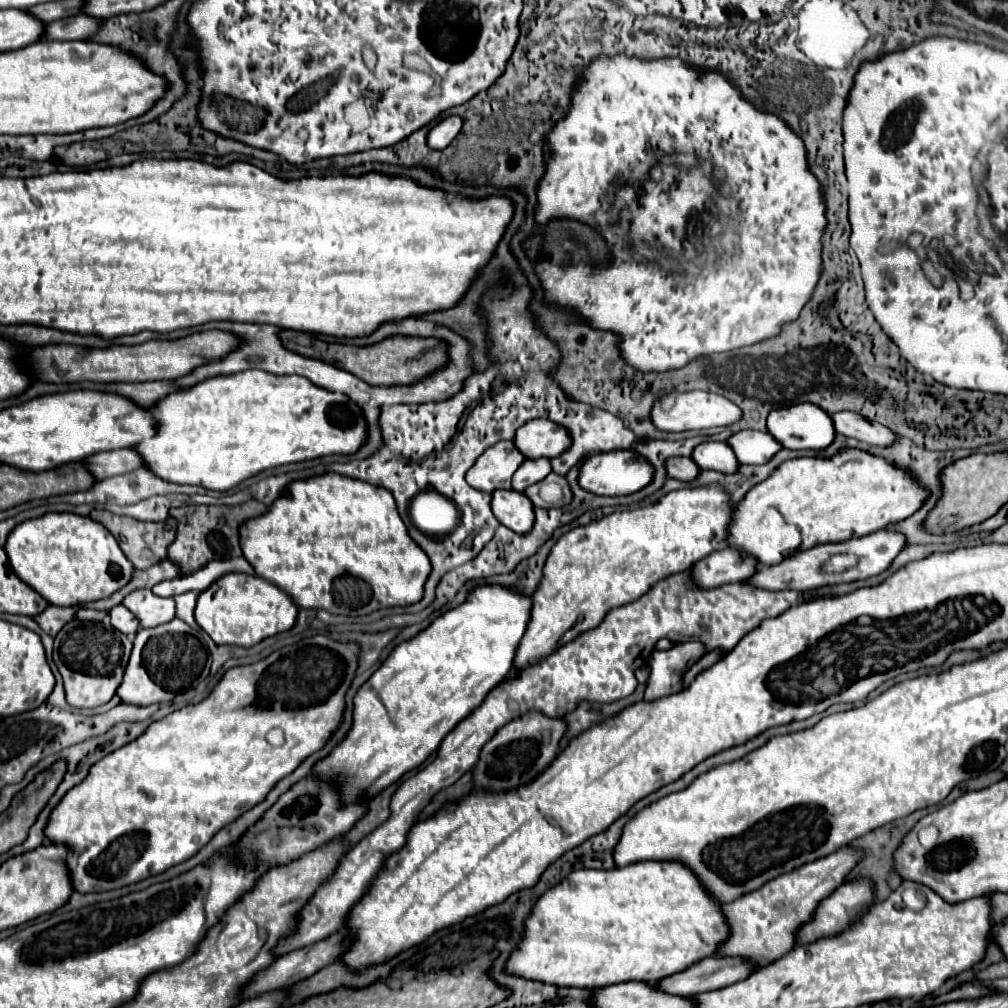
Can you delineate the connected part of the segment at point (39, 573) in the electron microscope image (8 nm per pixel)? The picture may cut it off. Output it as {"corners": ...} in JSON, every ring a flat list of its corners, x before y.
{"corners":[[51,512,21,522,9,534,5,552,15,574,55,606,79,606,107,598,129,582,133,570,103,524,71,512]]}

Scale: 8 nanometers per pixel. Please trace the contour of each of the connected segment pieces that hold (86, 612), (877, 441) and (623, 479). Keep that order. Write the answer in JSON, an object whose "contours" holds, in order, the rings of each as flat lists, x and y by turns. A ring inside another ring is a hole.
{"contours":[[[80,607,76,612,75,618,86,620,86,622,102,621,107,616,107,612,99,612,99,610,91,610,91,608]],[[837,412,831,418,835,424,835,432,847,438,855,438,871,446,879,446,879,448,887,448,897,442,895,432,891,432,889,428,883,428,883,424,865,420,863,416,855,412]],[[615,450,615,452,601,452,593,454,585,460,581,474,579,474,579,484,581,488,599,494,599,496,627,496,635,494,647,484,651,484,655,470,651,468,651,462,643,460,637,452,631,450]]]}

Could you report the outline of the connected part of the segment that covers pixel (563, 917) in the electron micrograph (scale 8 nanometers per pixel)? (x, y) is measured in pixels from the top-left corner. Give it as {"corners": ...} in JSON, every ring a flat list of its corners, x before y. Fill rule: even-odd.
{"corners":[[677,860,635,862,613,870,577,870,537,900,525,922,525,938,505,968,509,974,523,978,589,990,629,980,657,984,707,956,715,956,729,934,731,928,721,904,715,904,715,900,703,892,703,884,695,880,695,872]]}

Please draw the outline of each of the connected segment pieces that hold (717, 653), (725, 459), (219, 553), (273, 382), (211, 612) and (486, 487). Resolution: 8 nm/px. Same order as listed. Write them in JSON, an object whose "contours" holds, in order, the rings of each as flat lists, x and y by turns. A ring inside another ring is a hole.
{"contours":[[[711,650,711,652,707,652,699,662,695,662,695,664,685,672,685,676,683,676,683,688,687,688,687,686,695,680,695,676,697,676,699,672,711,668,721,656,723,656,723,650]],[[703,442,693,450,691,458,703,470,717,470,727,474,739,468,735,452,731,452,731,446,727,446,727,442]],[[249,500,239,506,181,506,171,508,169,514,177,520,177,538,167,550,167,558,179,568,179,576,189,576,203,568,211,560,241,556,239,548,239,526,267,512,267,506,259,500]],[[245,370,241,374,209,378,195,388,169,394,167,400,153,406,159,430,137,444,145,466,159,478,175,484,193,484,207,490,227,492,243,480,283,464,295,464,331,454,355,454,367,440,367,420,359,412,359,404,339,392,317,388,303,376,277,376,263,370]],[[225,574,199,594,195,620,213,638,215,644,249,648,269,636,287,632,295,626,299,608,275,584,249,574]],[[503,440,499,444,493,444,491,448,487,448,477,458,477,462,467,472,467,482,469,482,469,486,489,492,489,494,497,488,509,490,513,472,525,460,527,458,519,450,515,450,513,440]]]}

